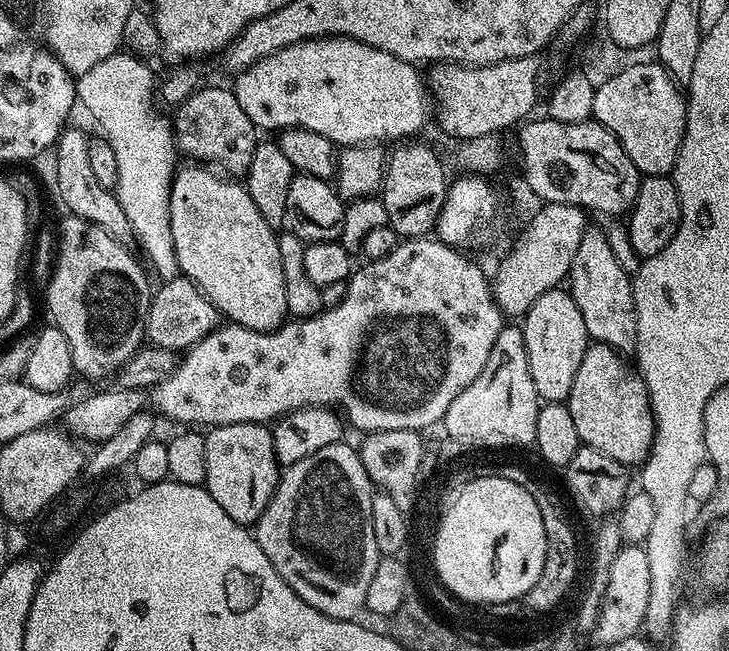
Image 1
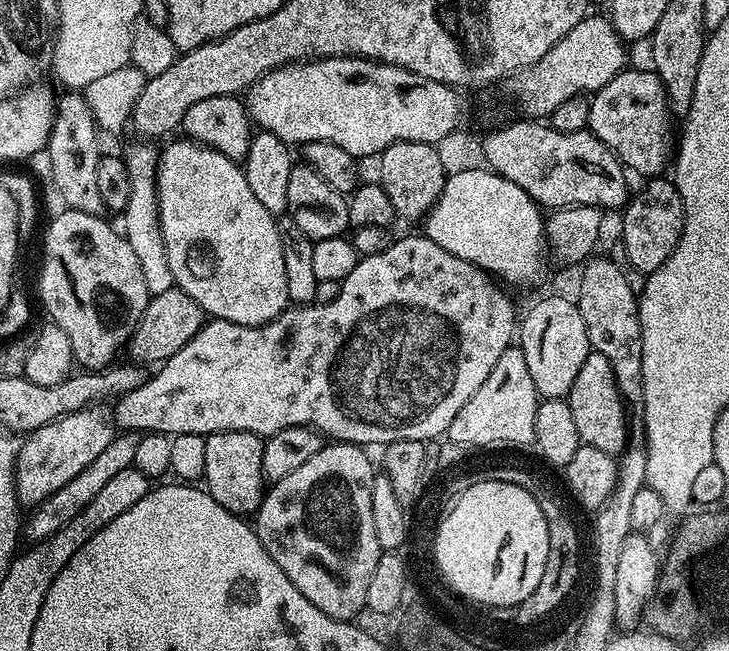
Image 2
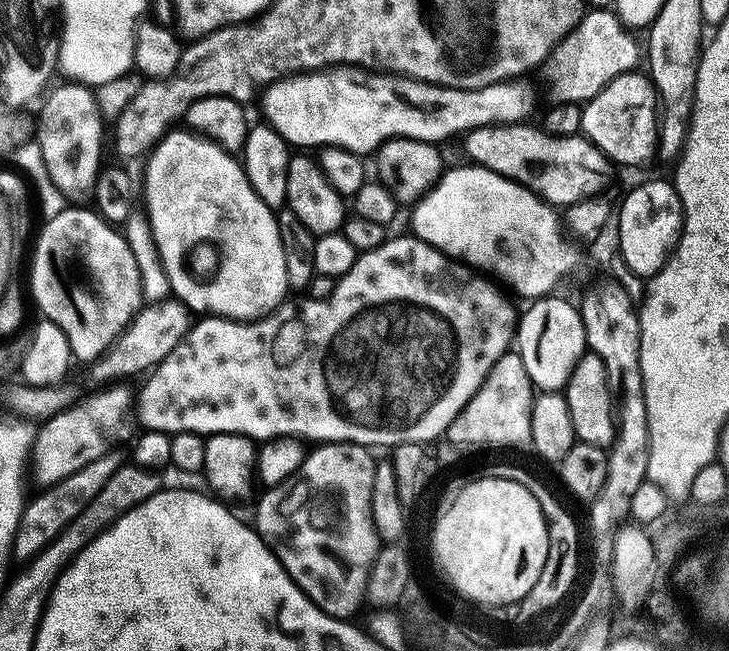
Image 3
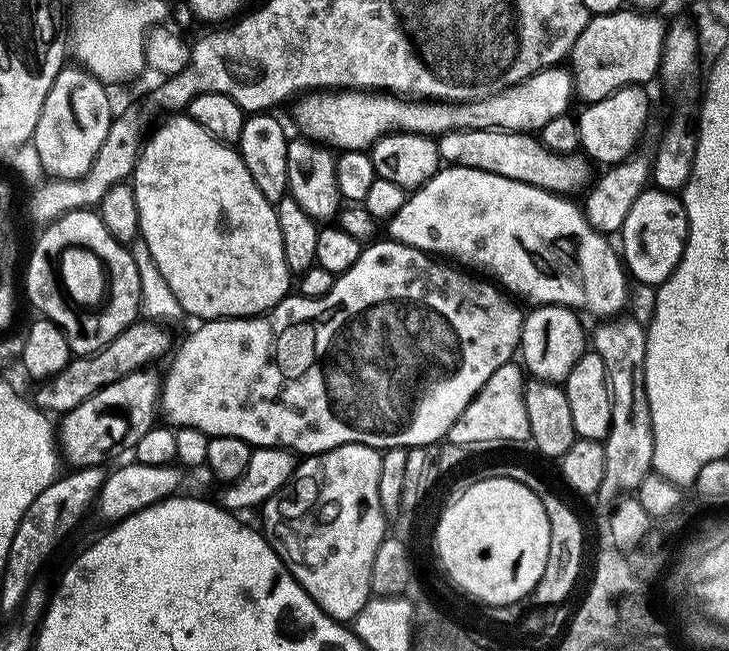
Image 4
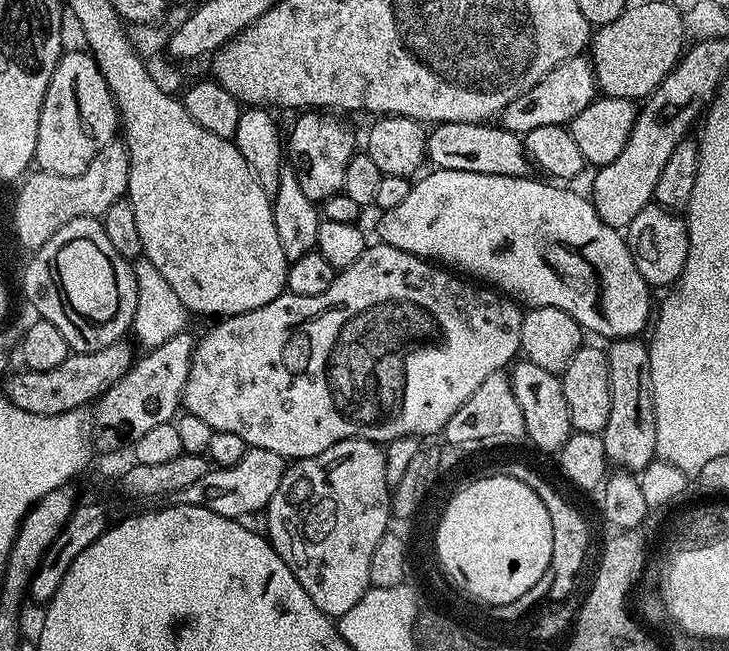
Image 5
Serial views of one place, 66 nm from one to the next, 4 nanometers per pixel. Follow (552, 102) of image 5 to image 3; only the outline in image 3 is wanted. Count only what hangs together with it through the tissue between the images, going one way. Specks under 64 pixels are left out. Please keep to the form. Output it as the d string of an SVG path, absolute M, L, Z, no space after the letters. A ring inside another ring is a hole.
M318 70L273 84L262 98L263 119L285 142L295 147L297 144L300 150L327 146L357 154L372 154L381 144L397 138L439 145L440 140L459 137L476 128L519 124L527 121L528 115L536 108L536 92L524 78L505 80L502 84L467 92L461 88L442 88L410 79L396 82L400 84L393 88L388 84L359 84L340 72L343 71Z

